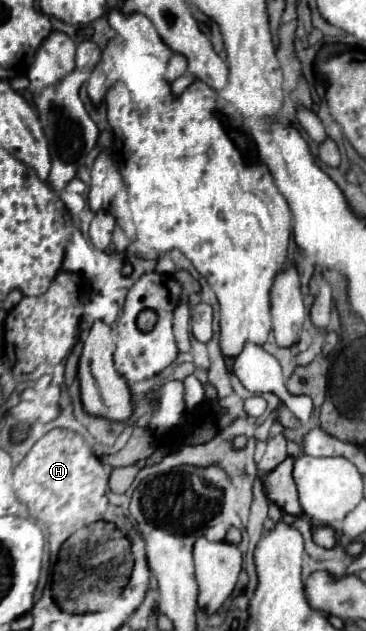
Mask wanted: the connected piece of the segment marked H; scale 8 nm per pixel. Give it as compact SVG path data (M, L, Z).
M54 429L48 435L44 435L32 451L22 459L16 473L16 483L20 483L16 495L18 501L28 507L28 515L34 517L40 523L46 523L50 529L50 545L62 545L74 531L80 527L86 527L90 523L102 521L108 513L108 499L106 499L106 487L108 487L108 475L104 471L102 461L94 455L88 441L68 429Z

